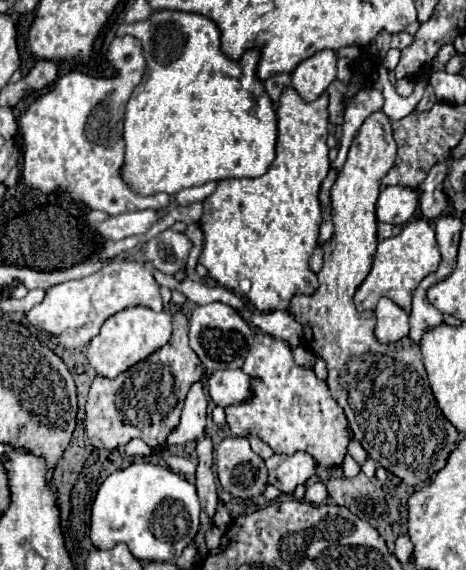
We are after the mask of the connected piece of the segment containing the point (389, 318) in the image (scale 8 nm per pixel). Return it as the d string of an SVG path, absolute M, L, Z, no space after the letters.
M380 298L378 306L376 306L376 338L384 344L390 342L398 342L400 338L408 336L410 328L408 328L408 312L402 310L396 302L392 302L390 298Z

